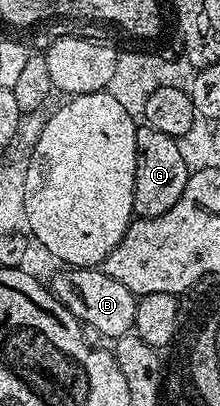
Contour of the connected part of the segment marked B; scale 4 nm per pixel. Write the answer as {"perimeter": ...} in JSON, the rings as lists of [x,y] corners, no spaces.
{"perimeter":[[[73,267],[59,269],[50,276],[51,292],[73,313],[75,318],[99,329],[103,337],[114,341],[123,335],[132,334],[137,313],[137,298],[134,292],[125,289],[121,281],[113,281],[102,269]]]}

